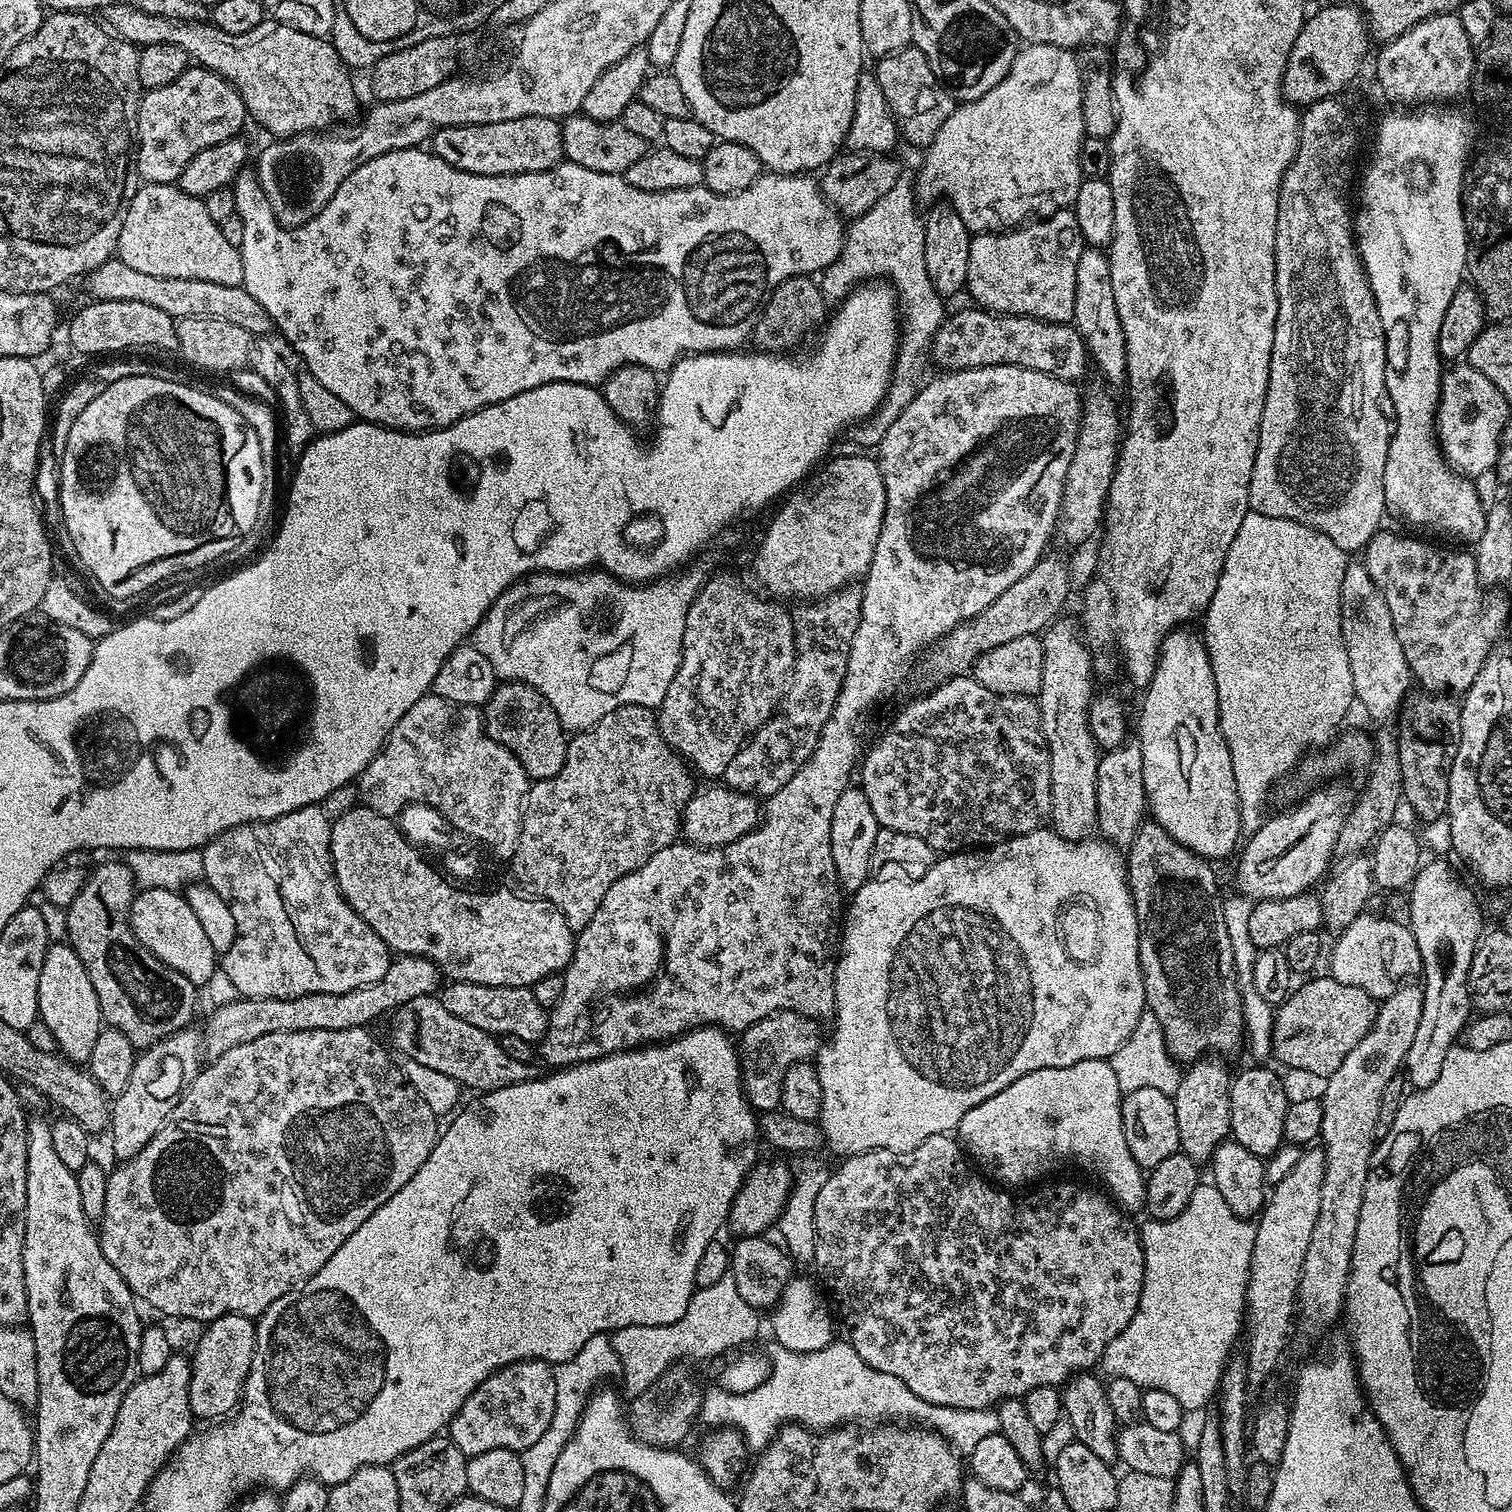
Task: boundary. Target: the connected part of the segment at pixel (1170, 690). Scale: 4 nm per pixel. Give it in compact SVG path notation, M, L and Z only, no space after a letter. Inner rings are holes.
M1177 630L1170 633L1162 642L1160 647L1160 659L1156 661L1156 673L1152 675L1152 680L1146 686L1148 692L1144 696L1144 701L1140 704L1140 737L1138 743L1142 750L1142 778L1146 786L1148 795L1147 811L1151 819L1164 827L1175 840L1182 846L1186 846L1194 854L1203 856L1209 862L1217 862L1223 856L1228 856L1237 851L1242 840L1242 829L1240 827L1240 803L1238 802L1238 786L1234 778L1234 762L1230 762L1230 750L1226 746L1226 738L1220 729L1220 711L1218 710L1218 694L1214 686L1214 672L1210 666L1208 651L1203 639L1188 630Z

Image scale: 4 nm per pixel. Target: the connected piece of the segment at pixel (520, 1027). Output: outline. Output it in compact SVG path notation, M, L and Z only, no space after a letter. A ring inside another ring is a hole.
M461 980L449 983L447 986L449 988L442 993L446 1010L462 1018L462 1022L470 1022L470 1026L478 1026L478 1030L486 1030L497 1038L504 1035L518 1035L532 1045L546 1034L549 1009L542 1007L536 1001L531 988L478 986Z

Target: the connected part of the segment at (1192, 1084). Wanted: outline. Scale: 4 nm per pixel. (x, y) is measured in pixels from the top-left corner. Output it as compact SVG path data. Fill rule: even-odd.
M1201 1058L1185 1067L1180 1077L1180 1085L1175 1096L1174 1114L1178 1118L1178 1138L1180 1139L1180 1151L1190 1159L1197 1162L1211 1161L1214 1150L1223 1140L1229 1139L1232 1127L1230 1126L1230 1072L1227 1072L1220 1064L1215 1064L1215 1059Z

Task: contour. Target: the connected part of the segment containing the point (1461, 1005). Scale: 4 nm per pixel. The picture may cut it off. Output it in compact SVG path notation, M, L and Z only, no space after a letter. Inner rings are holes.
M1432 858L1429 862L1421 863L1420 873L1413 878L1408 895L1408 917L1407 923L1414 934L1414 942L1418 946L1420 955L1420 967L1422 969L1422 987L1424 997L1422 998L1422 1022L1418 1022L1418 1030L1414 1030L1414 1042L1410 1042L1410 1050L1406 1050L1403 1071L1406 1080L1413 1089L1419 1090L1434 1086L1438 1082L1438 1074L1442 1070L1444 1055L1454 1047L1458 1037L1464 1032L1469 1023L1468 1016L1468 987L1469 964L1480 945L1480 938L1486 931L1484 916L1480 913L1480 904L1476 896L1456 877L1456 872L1444 861L1444 858Z

